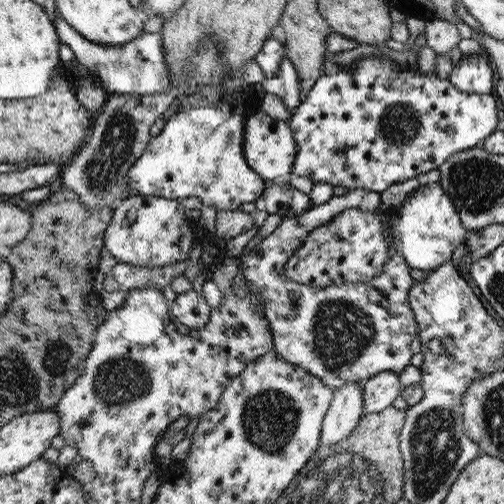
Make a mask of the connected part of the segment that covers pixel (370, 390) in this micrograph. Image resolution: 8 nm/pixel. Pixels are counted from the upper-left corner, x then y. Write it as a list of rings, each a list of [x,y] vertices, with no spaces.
[[[390,370],[379,372],[363,382],[363,412],[376,413],[386,410],[401,395],[399,375]]]

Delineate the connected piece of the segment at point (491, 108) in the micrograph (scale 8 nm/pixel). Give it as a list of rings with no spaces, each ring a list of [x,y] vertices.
[[[325,57],[325,71],[320,78],[311,86],[304,100],[296,107],[295,113],[289,120],[290,127],[294,130],[295,140],[298,142],[298,155],[295,158],[291,174],[305,176],[315,183],[325,182],[333,186],[344,186],[349,190],[363,188],[372,192],[382,193],[392,184],[400,184],[404,180],[410,180],[419,174],[424,174],[434,168],[438,168],[446,159],[457,152],[467,151],[474,146],[480,146],[484,140],[496,130],[498,126],[498,108],[494,94],[464,94],[460,92],[447,78],[440,78],[436,72],[419,72],[417,69],[406,69],[396,64],[390,57],[368,58],[352,61],[349,65],[335,63],[332,59]]]

